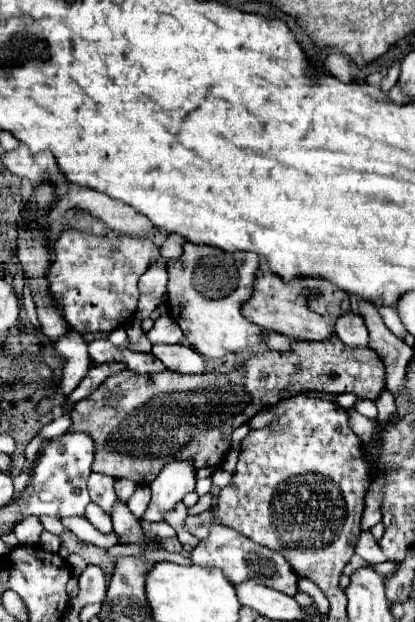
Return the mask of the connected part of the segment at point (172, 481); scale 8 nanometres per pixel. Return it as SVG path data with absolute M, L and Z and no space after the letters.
M181 459L169 461L161 469L157 479L149 485L153 497L143 519L163 521L163 513L171 511L177 501L181 501L189 491L195 489L195 473L197 469L193 467L193 461L181 461Z

